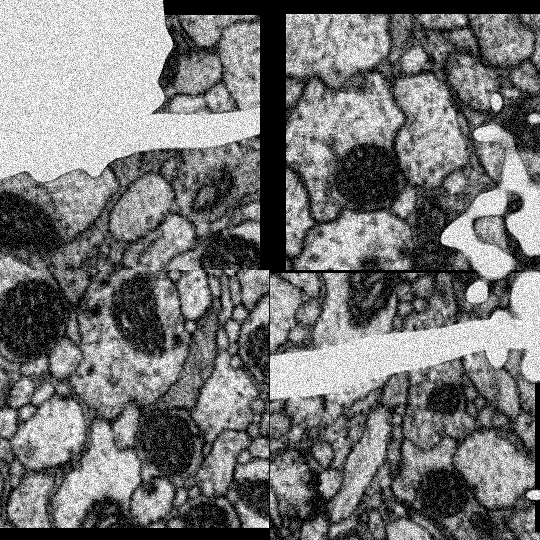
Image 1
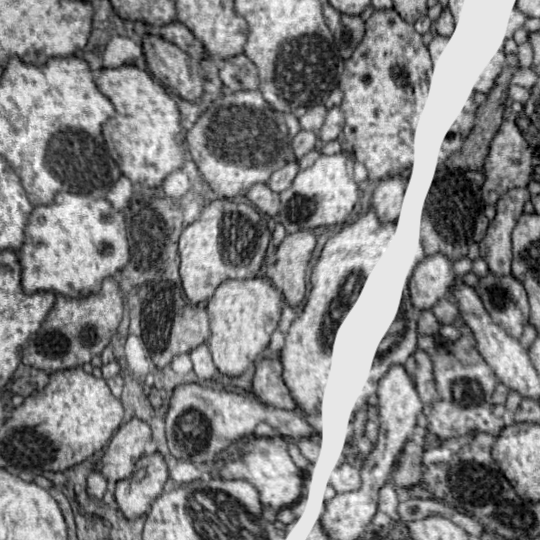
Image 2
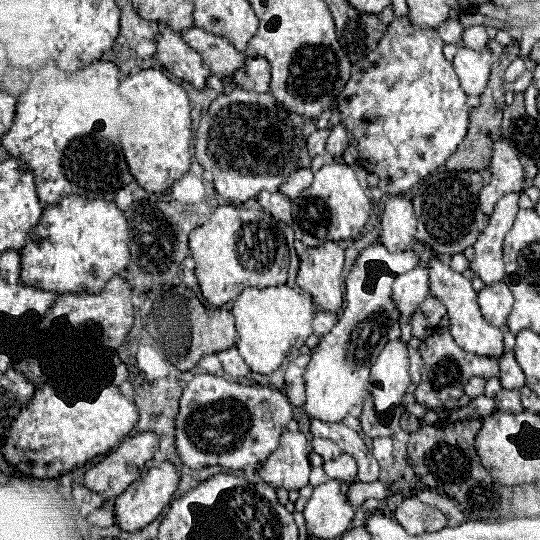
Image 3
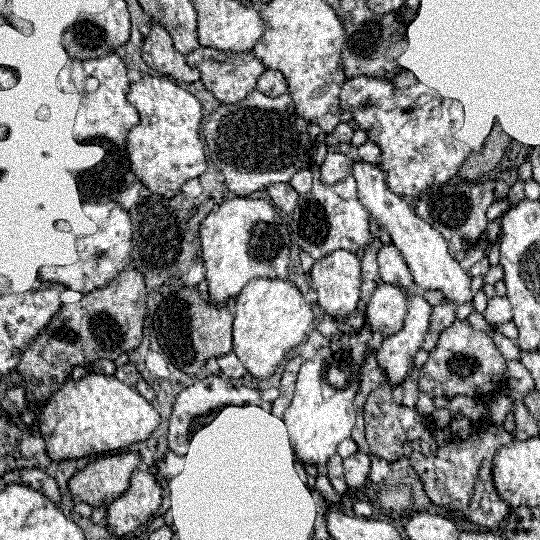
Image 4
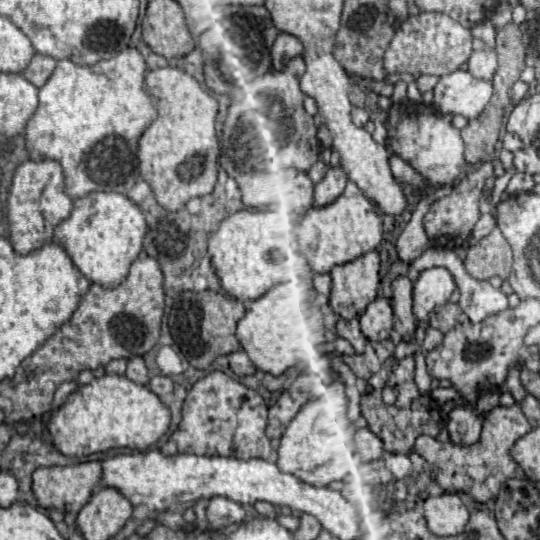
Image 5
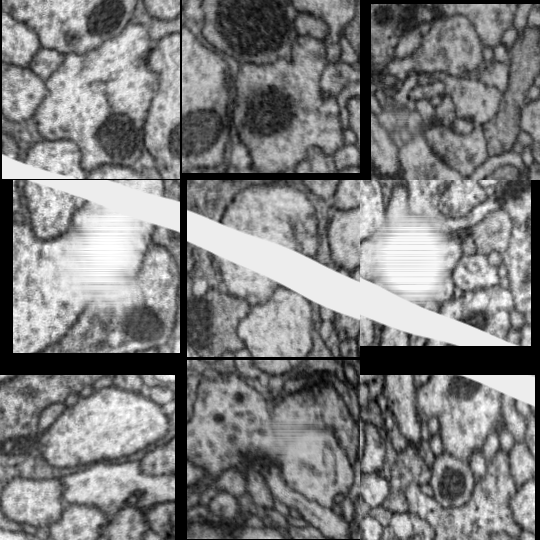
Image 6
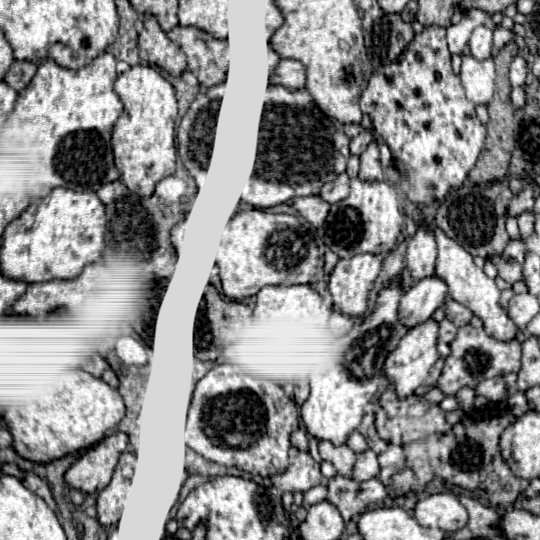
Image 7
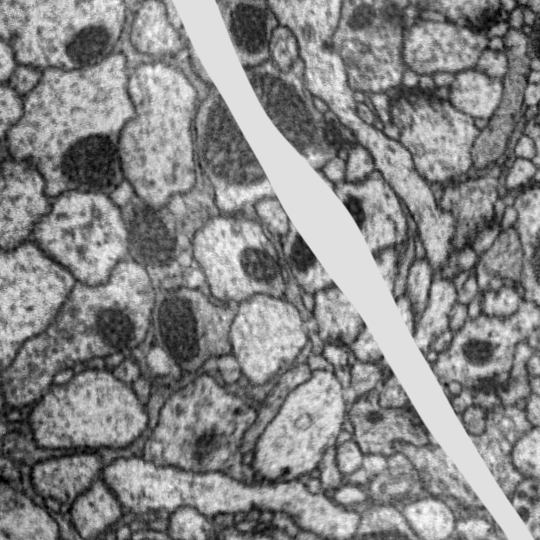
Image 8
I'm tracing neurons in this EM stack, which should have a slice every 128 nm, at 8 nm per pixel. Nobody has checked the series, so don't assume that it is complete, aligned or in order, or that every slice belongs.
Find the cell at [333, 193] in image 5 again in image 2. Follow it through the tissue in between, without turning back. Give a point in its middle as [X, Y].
[335, 122]

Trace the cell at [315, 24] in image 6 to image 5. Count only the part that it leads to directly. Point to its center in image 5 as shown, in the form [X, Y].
[287, 47]

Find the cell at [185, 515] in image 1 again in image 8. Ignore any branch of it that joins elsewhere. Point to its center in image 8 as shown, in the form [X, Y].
[505, 302]

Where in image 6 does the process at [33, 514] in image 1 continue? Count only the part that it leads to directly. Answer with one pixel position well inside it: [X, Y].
[367, 262]

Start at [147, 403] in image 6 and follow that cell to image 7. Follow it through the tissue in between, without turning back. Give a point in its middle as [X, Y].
[60, 411]

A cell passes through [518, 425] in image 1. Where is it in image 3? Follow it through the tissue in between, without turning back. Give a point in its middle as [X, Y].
[534, 404]

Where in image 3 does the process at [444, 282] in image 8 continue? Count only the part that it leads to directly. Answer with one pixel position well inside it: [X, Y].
[390, 377]

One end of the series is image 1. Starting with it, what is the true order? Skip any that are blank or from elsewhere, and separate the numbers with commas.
1, 2, 3, 7, 4, 8, 5, 6

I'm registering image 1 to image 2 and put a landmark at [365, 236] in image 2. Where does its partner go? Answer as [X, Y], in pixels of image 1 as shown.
[106, 479]

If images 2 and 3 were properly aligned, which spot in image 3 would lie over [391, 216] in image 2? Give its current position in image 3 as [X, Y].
[403, 224]

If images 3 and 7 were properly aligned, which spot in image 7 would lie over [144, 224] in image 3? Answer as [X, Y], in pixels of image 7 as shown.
[122, 220]

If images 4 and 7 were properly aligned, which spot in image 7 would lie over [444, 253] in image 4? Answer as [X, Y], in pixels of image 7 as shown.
[470, 258]

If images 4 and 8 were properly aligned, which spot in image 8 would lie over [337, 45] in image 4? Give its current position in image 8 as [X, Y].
[330, 22]

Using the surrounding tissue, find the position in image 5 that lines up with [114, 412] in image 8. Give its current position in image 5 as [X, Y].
[126, 415]

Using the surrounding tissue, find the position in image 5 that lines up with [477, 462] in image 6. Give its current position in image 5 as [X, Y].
[493, 415]

